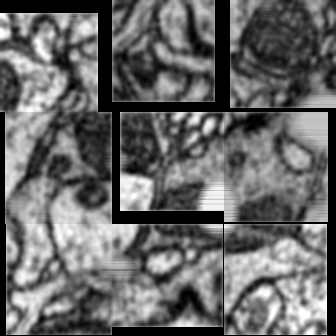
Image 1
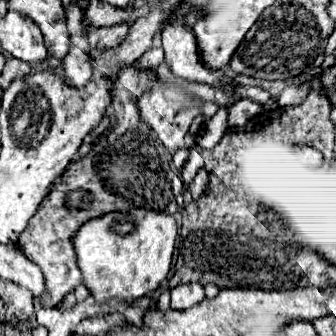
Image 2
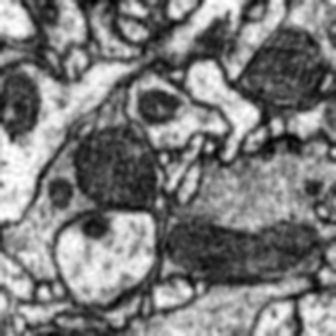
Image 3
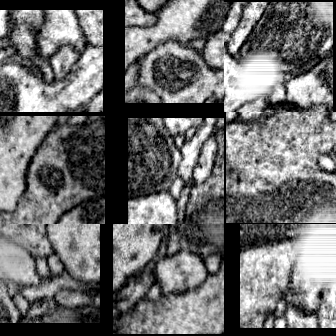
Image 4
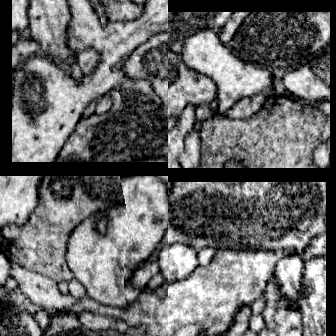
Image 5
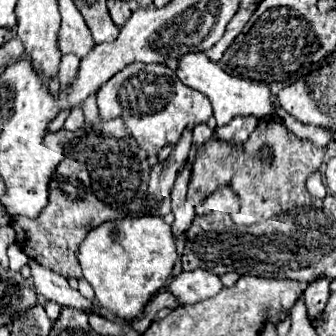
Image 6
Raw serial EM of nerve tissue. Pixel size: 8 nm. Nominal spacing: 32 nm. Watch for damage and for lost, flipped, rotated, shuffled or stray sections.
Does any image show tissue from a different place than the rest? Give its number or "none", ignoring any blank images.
none

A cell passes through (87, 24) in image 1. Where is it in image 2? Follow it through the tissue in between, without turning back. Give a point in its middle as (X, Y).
(98, 14)

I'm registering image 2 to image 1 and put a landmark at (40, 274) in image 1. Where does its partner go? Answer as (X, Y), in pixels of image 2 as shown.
(66, 298)

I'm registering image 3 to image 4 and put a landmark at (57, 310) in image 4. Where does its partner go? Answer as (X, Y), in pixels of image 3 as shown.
(57, 330)

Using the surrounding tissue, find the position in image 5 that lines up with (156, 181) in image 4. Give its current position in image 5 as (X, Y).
(153, 145)

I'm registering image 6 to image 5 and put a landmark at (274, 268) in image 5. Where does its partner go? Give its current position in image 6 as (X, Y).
(300, 296)

